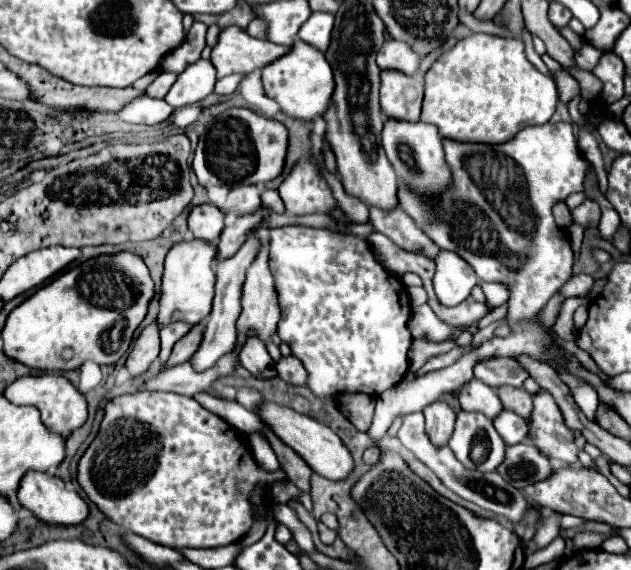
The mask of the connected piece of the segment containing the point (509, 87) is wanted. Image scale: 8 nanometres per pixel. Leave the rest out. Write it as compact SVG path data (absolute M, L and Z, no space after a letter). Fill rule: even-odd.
M471 34L459 40L453 48L443 52L425 76L425 98L421 120L439 128L439 134L459 142L501 144L511 140L521 128L529 124L545 124L557 106L555 80L541 74L525 56L521 38L503 38L493 34Z

